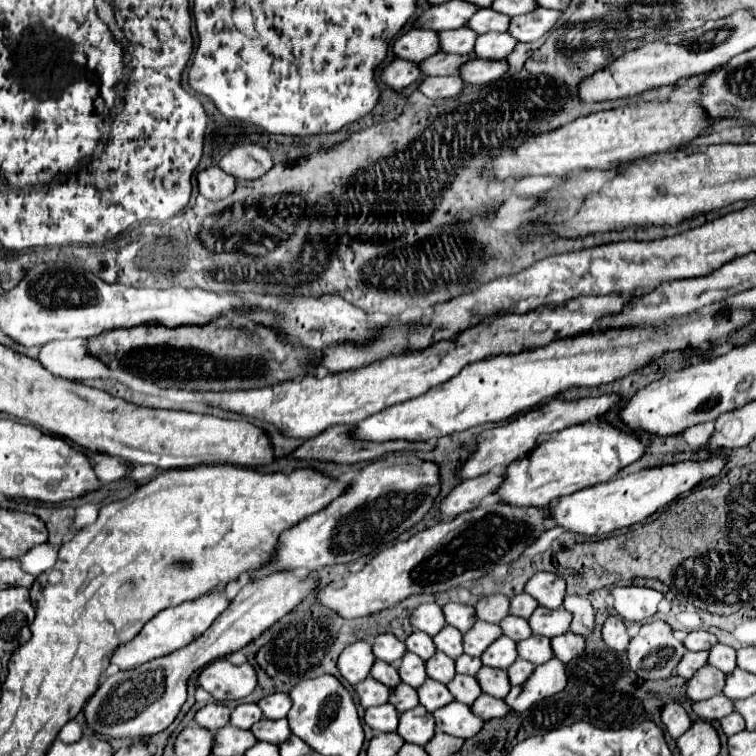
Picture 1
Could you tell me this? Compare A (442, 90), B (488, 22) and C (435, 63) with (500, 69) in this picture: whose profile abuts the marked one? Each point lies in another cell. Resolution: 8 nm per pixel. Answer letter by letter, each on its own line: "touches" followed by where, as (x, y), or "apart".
A: touches (462, 78)
B: apart
C: touches (464, 64)

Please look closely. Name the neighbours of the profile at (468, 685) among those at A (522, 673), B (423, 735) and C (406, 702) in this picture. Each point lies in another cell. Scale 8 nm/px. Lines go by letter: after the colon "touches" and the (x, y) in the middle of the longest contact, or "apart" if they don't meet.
A: apart
B: apart
C: apart

